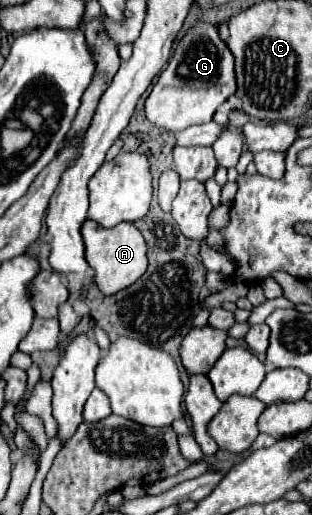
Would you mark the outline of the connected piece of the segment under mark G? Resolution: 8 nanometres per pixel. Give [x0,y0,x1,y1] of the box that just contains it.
[145,21,235,133]

